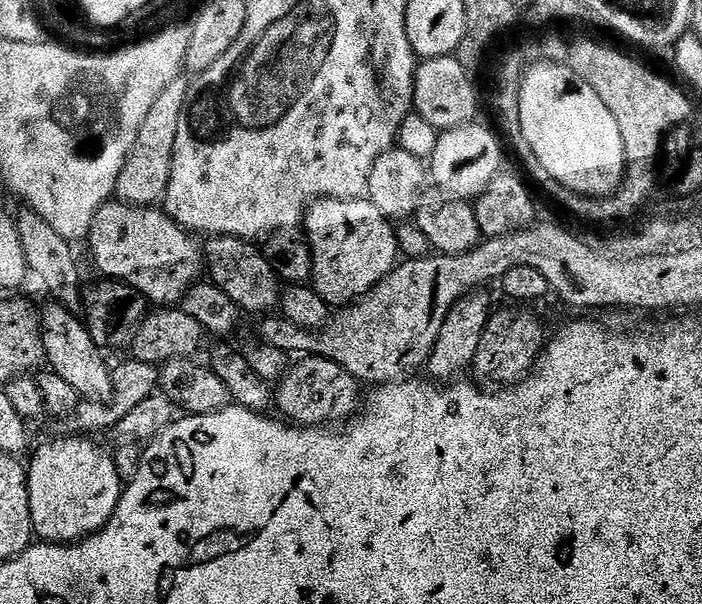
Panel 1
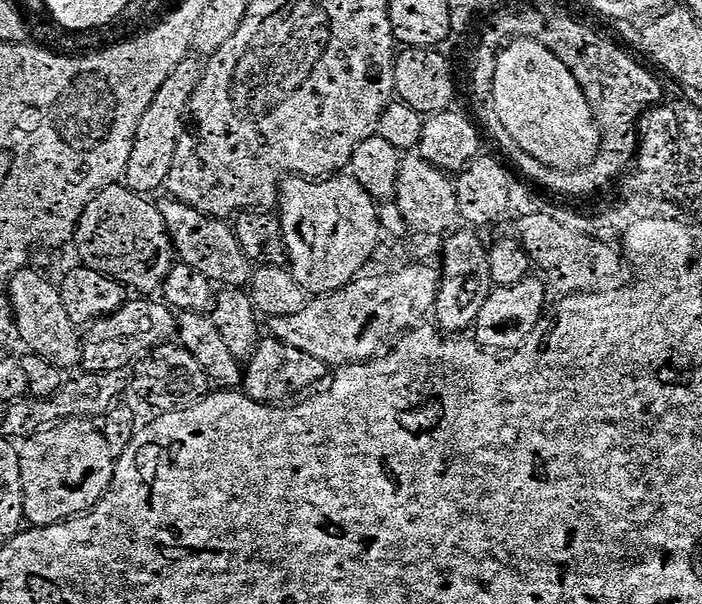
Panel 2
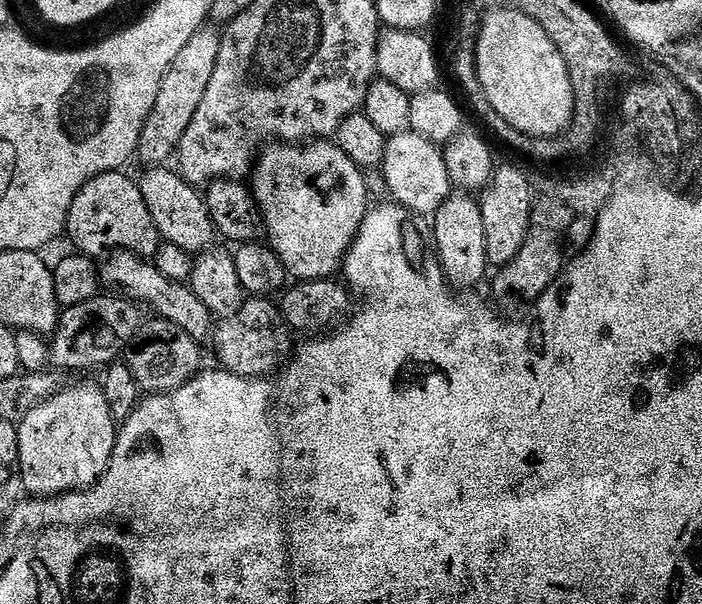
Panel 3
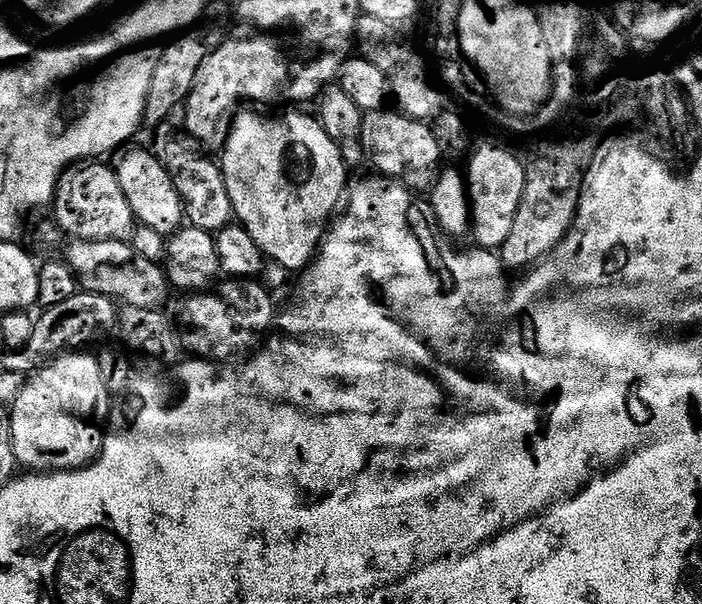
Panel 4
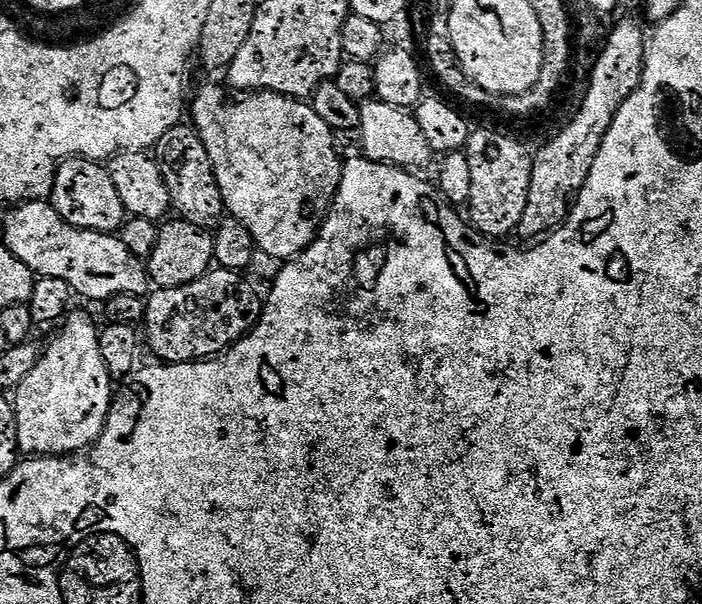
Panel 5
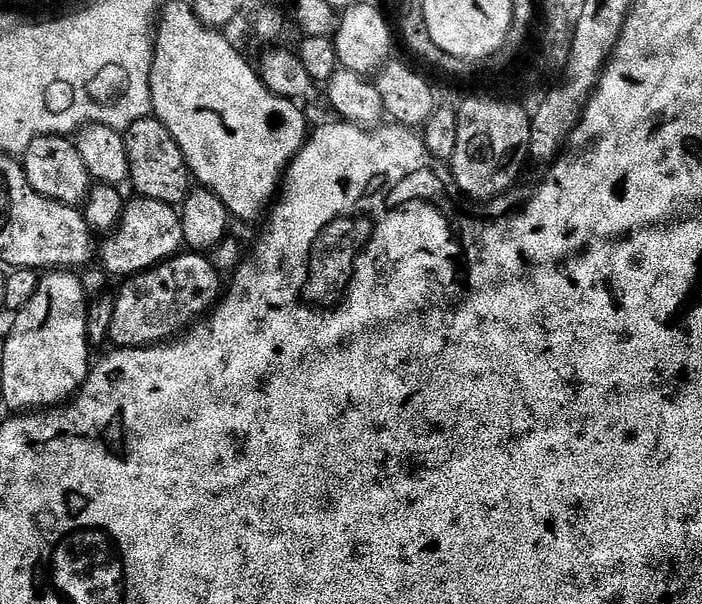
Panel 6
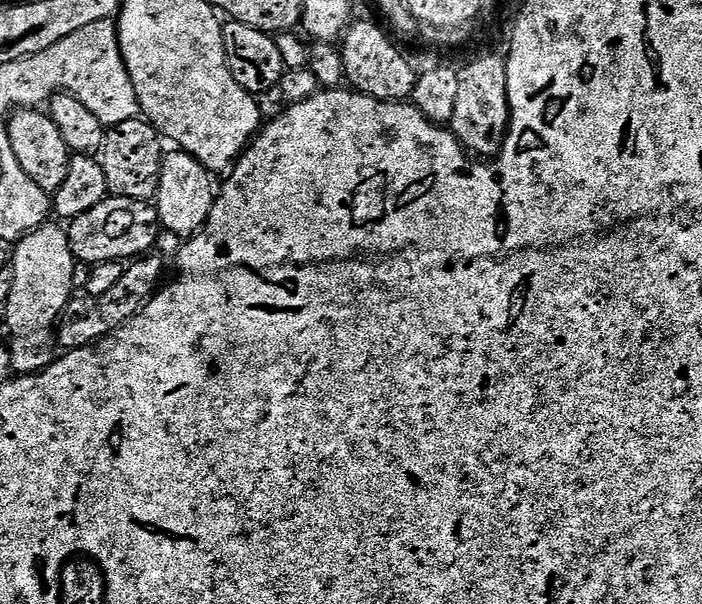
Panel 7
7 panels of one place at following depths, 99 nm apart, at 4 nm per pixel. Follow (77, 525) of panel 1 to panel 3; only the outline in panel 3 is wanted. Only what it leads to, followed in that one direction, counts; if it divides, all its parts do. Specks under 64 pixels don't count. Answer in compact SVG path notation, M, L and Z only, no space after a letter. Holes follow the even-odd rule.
M80 384L57 394L53 400L31 407L23 413L16 433L16 454L18 457L18 476L24 479L24 488L32 498L55 498L70 492L91 488L112 461L112 451L116 448L118 424L113 419L111 406L99 387Z

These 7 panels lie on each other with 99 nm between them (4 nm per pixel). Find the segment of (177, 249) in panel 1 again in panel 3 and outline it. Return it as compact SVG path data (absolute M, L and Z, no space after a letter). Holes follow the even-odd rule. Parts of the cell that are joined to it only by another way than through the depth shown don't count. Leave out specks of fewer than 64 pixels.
M119 170L94 177L76 193L70 206L67 239L72 239L80 247L77 249L89 258L115 252L135 252L141 258L152 258L162 243L137 181L123 174Z

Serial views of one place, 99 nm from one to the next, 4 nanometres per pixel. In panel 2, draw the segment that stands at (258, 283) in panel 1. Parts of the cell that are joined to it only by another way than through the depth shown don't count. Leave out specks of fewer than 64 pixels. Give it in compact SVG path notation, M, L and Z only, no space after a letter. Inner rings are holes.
M166 200L165 204L159 205L159 210L166 222L166 230L170 234L177 257L213 282L221 280L221 285L244 288L253 279L254 265L252 266L253 261L236 237L233 225L215 216L207 216L181 200Z

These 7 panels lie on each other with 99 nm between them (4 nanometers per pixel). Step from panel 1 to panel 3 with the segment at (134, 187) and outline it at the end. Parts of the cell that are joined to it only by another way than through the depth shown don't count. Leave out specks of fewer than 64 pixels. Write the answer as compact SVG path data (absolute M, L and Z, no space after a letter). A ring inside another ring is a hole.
M202 27L174 59L141 132L138 160L140 158L144 166L164 166L169 163L171 156L173 159L177 155L182 134L186 134L186 126L190 126L194 113L198 111L198 102L202 102L202 94L206 94L206 86L210 86L210 78L214 78L221 39L221 33L215 27Z

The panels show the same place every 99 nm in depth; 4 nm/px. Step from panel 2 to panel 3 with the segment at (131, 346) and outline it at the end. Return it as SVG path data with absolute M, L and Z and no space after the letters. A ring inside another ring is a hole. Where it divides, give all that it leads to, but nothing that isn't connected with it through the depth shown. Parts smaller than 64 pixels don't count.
M100 294L95 300L64 308L59 324L50 336L51 363L72 372L84 372L99 364L111 365L117 359L115 356L135 338L140 328L139 311L141 309L133 301L112 294Z

